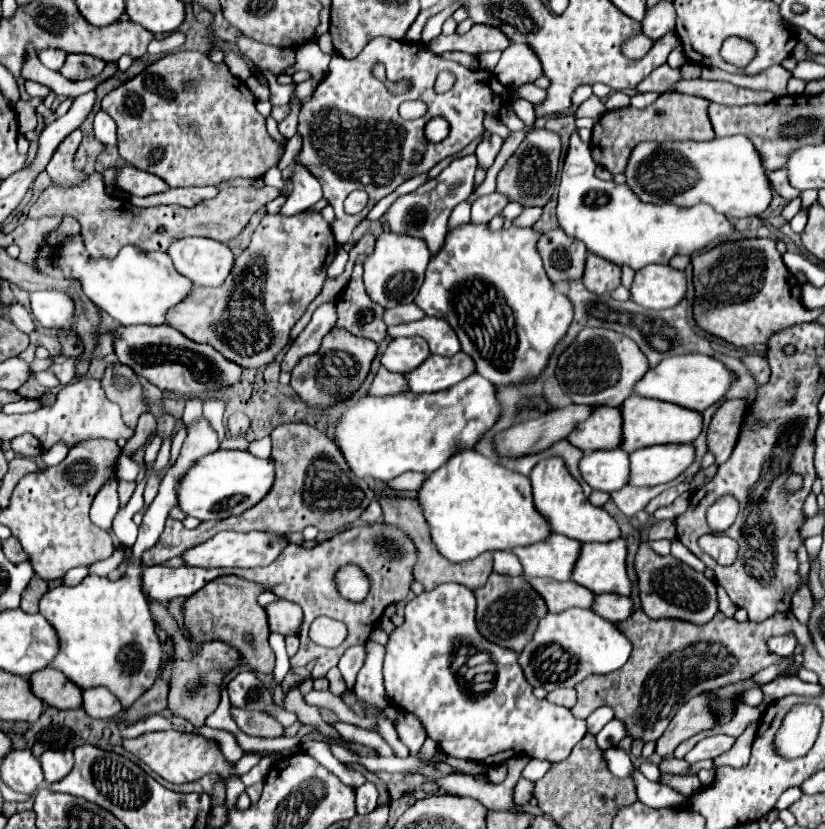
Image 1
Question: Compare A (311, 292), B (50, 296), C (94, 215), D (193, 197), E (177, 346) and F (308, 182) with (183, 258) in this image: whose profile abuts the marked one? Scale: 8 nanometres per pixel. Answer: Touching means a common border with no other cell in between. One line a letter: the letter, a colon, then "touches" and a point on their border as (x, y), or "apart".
A: touches (223, 280)
B: apart
C: touches (196, 236)
D: apart
E: apart
F: apart

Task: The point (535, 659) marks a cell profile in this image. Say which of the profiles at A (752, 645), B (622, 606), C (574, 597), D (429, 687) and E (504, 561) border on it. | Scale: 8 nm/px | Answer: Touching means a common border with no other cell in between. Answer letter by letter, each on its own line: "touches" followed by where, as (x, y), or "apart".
A: touches (621, 666)
B: touches (602, 617)
C: touches (569, 607)
D: touches (523, 672)
E: apart

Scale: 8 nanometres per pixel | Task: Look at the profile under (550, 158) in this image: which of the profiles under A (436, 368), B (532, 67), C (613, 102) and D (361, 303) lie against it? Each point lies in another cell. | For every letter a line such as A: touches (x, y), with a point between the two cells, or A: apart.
A: apart
B: apart
C: apart
D: apart

